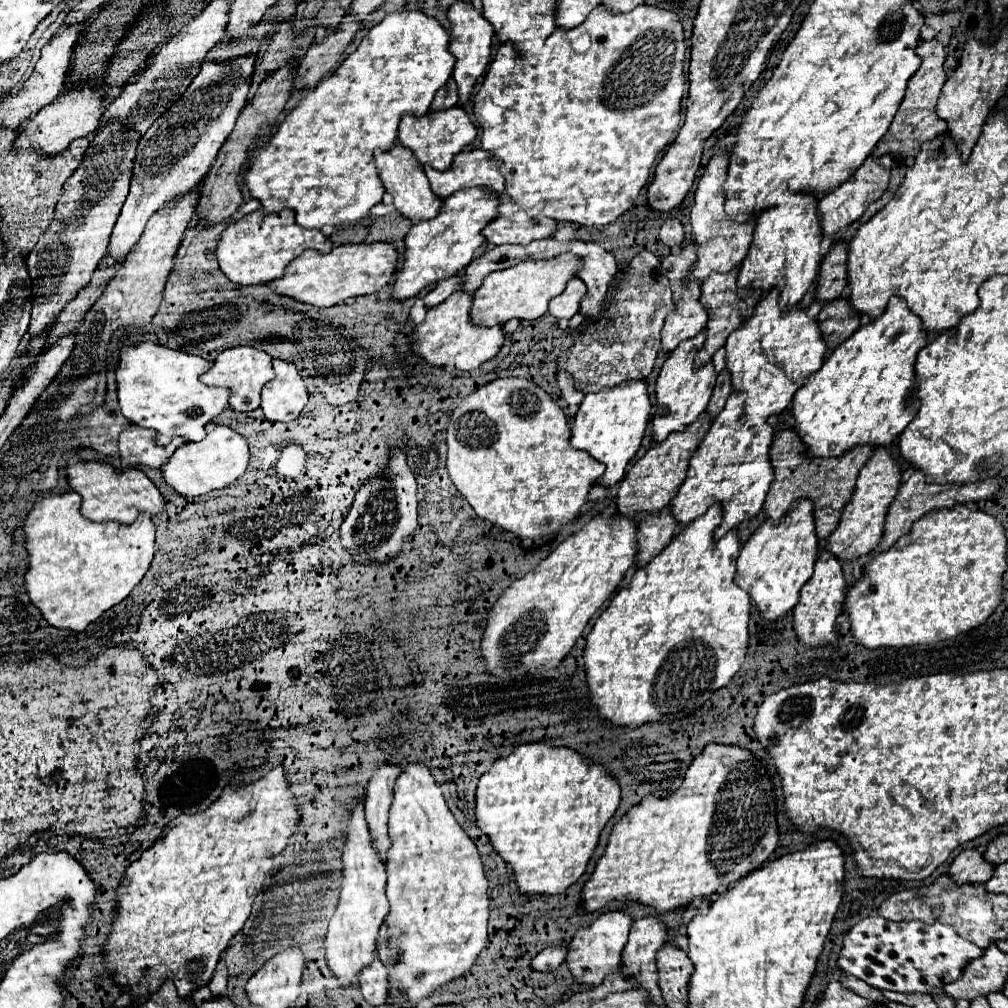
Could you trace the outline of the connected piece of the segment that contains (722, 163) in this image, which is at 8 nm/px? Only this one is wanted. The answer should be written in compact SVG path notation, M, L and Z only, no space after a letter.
M722 151L710 159L710 163L706 165L706 173L698 181L694 207L692 207L692 233L694 233L694 243L698 245L698 259L690 273L690 281L702 283L712 271L730 271L740 267L752 243L754 219L750 219L750 223L748 221L736 223L724 211L722 185L726 179L726 171L728 171L728 151Z

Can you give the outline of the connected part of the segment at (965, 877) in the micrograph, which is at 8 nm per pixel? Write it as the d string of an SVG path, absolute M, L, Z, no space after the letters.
M964 849L950 865L948 875L956 885L964 885L964 883L986 883L992 877L994 867L990 863L986 863L986 859L982 857L982 853L978 853L976 849Z

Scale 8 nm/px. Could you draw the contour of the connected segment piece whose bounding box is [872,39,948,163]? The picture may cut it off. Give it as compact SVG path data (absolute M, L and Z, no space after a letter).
M936 39L932 41L922 41L918 47L916 47L916 53L918 57L922 59L922 65L920 69L912 75L912 79L908 81L908 89L906 89L906 97L904 101L900 103L900 109L888 129L888 133L878 141L876 145L876 151L872 153L872 157L882 157L882 155L892 155L894 159L898 159L898 163L902 159L908 159L908 157L916 157L918 155L918 149L922 147L922 143L938 137L940 133L946 133L946 121L942 121L934 109L936 109L936 101L940 97L940 91L942 91L942 85L946 83L946 73L942 69L944 61L946 61L946 51L944 51L944 45Z

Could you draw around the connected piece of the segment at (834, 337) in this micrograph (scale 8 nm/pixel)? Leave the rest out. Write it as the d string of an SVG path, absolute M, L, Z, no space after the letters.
M846 299L826 303L816 321L828 351L834 351L838 343L844 343L860 327L860 315L850 307Z

